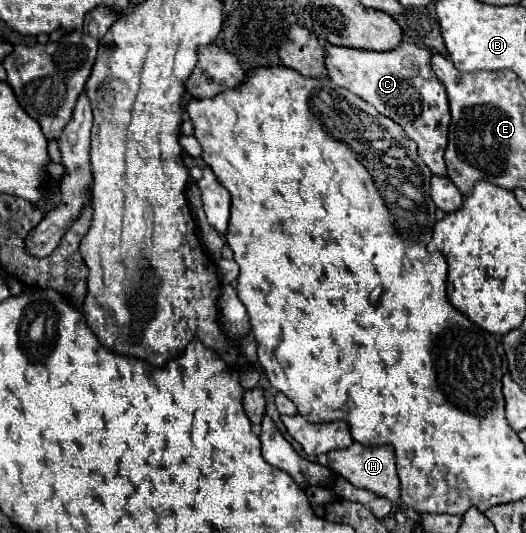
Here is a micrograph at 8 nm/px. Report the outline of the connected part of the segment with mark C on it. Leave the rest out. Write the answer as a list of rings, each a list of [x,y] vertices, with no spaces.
[[[324,42],[324,66],[328,78],[358,94],[372,104],[380,114],[398,122],[406,134],[418,144],[418,154],[436,176],[448,176],[444,164],[444,150],[450,126],[450,108],[444,84],[430,68],[432,52],[424,46],[400,42],[394,50],[374,52],[360,48],[342,48]]]

